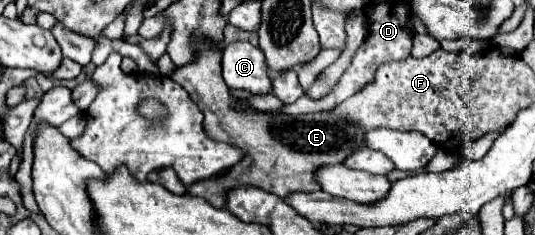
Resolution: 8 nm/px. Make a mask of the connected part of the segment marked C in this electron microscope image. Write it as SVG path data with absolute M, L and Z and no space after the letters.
M233 41L223 49L223 79L231 89L247 89L255 95L271 91L265 55L249 41Z

